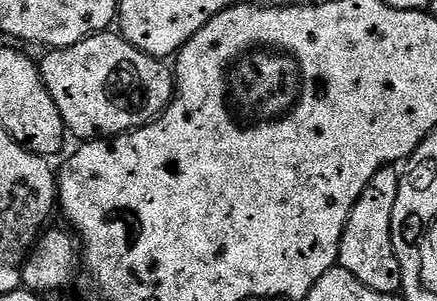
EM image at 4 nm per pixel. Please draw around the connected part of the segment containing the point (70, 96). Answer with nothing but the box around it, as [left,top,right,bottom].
[40,32,175,142]

